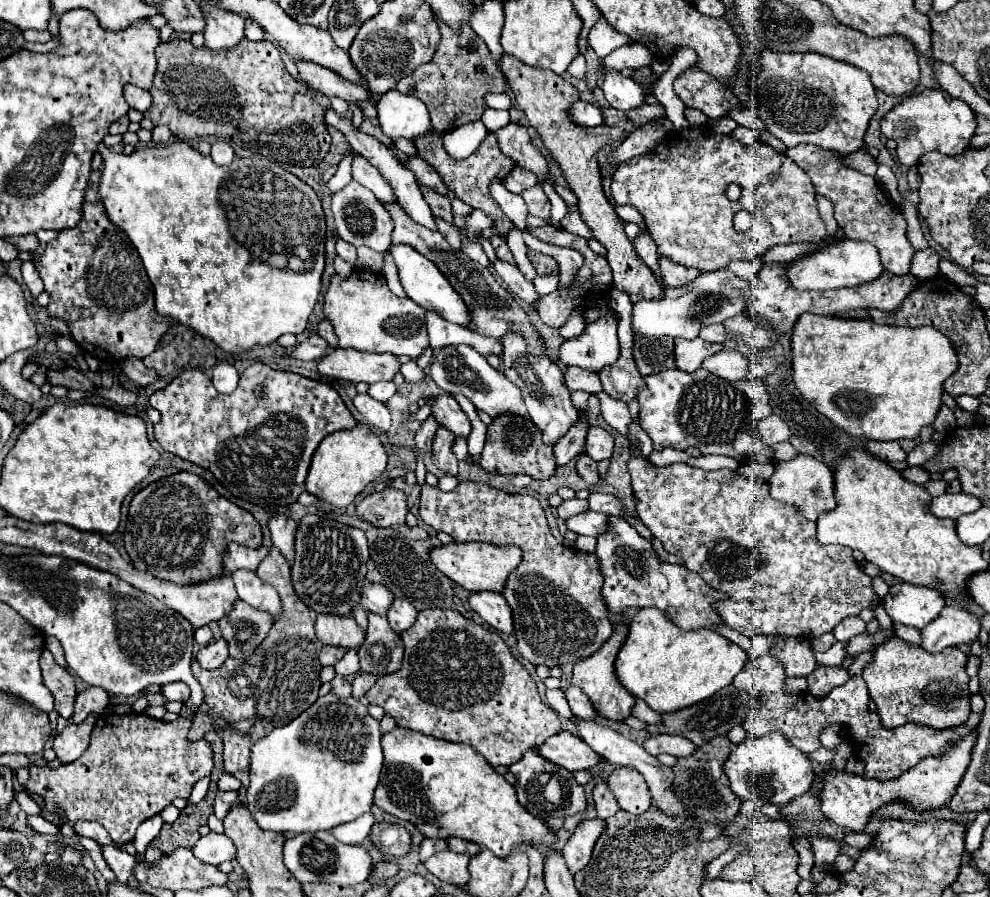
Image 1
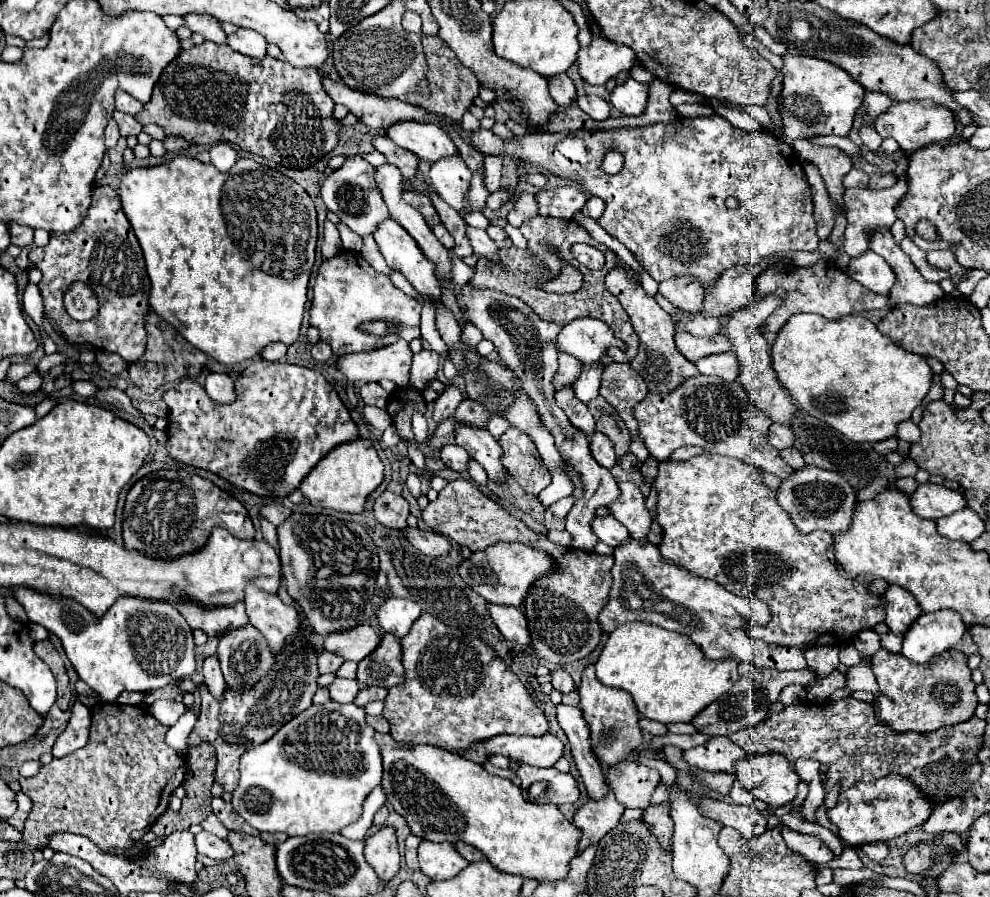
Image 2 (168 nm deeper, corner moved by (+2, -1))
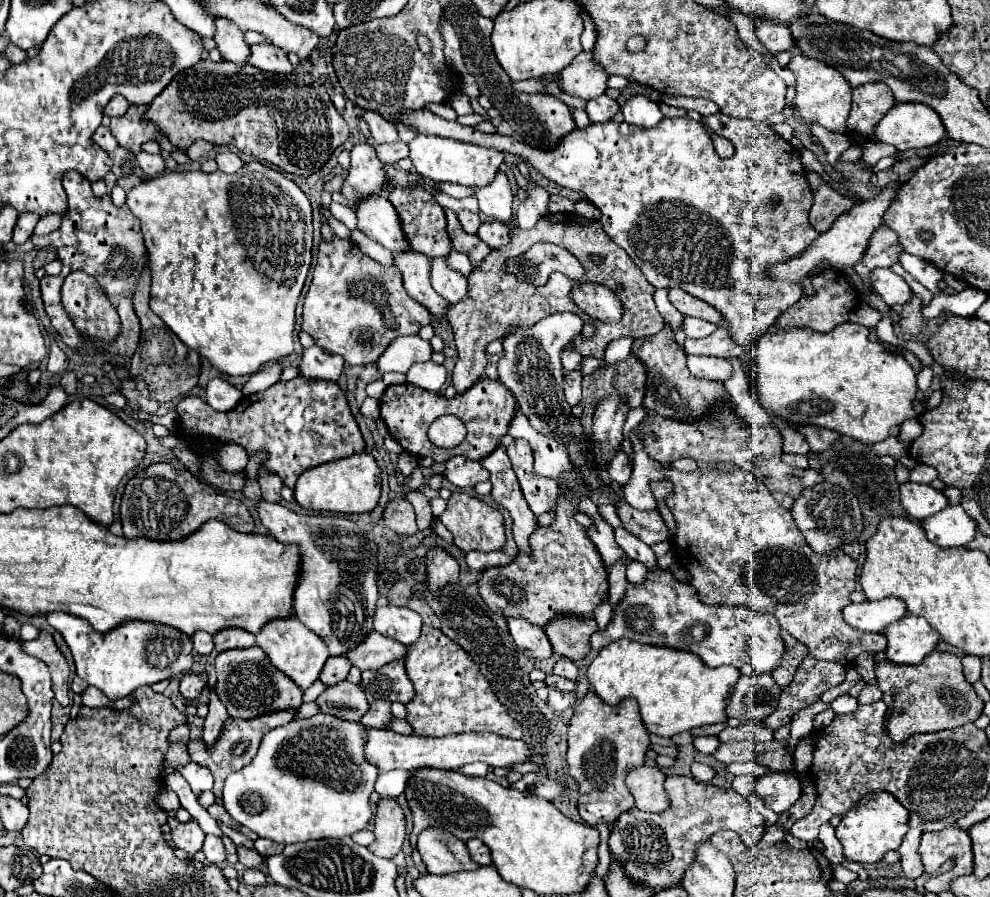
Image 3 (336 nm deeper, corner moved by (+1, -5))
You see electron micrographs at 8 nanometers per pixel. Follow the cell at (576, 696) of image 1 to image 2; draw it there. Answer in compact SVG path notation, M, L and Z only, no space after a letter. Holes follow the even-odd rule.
M554 670L552 672L552 686L554 686L554 690L558 690L562 694L570 694L570 692L576 690L570 674L564 672L564 670Z

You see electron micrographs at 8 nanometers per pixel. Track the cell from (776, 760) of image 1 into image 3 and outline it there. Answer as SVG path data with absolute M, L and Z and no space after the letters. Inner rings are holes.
M769 772L755 778L755 792L761 796L767 808L781 814L801 796L801 782L797 776L787 772Z

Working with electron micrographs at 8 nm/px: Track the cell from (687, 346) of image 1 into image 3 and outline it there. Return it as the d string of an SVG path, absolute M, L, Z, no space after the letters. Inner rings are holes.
M719 326L711 336L701 340L685 340L683 344L687 354L701 354L701 356L719 356L719 358L733 358L743 354L735 342L731 342L731 334L727 334L727 326Z

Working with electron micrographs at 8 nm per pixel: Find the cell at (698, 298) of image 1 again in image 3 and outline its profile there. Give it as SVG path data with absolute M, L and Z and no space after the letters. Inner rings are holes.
M893 180L889 182L875 198L871 200L865 200L861 204L855 204L849 212L841 214L833 226L823 232L803 254L797 254L795 258L791 258L789 262L783 262L783 264L777 264L777 266L771 266L771 278L777 278L777 280L789 280L789 282L801 282L809 270L815 270L817 264L821 262L827 262L831 268L835 270L847 270L847 268L853 268L859 258L863 258L863 250L867 250L867 240L871 240L871 234L875 232L875 226L879 226L883 222L883 214L885 210L889 208L889 204L895 200L897 192L901 188L901 180Z

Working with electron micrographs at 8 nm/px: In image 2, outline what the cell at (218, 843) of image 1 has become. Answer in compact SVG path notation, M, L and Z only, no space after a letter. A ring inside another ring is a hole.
M210 832L196 834L196 850L202 856L208 856L212 860L228 860L234 856L234 850L230 848L228 840L222 840Z

